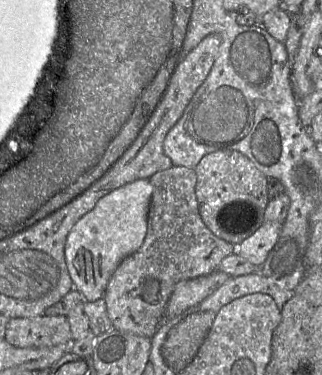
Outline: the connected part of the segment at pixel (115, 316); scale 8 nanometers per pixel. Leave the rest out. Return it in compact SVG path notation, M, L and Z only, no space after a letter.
M174 165L154 174L149 180L153 186L153 194L145 240L138 251L118 265L108 282L103 299L115 330L152 338L164 322L166 304L175 286L181 281L219 269L221 261L235 252L235 246L215 236L203 222L196 197L195 169Z

